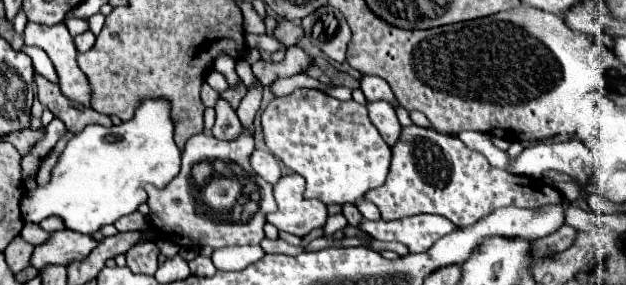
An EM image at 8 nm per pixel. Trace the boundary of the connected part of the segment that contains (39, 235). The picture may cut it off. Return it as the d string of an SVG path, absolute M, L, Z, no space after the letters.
M26 223L20 235L22 235L28 243L32 243L32 245L40 245L40 243L44 243L44 241L50 239L50 233L44 231L44 229L42 229L40 225L36 225L36 223Z

